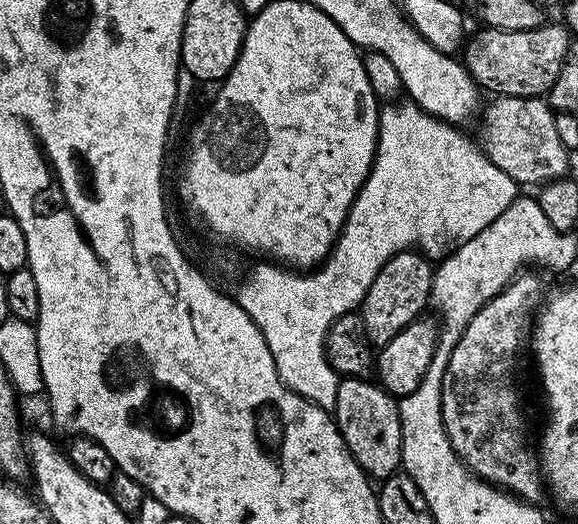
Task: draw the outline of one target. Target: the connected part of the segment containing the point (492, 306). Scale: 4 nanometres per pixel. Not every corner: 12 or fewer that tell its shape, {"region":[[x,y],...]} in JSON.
{"region":[[524,270],[466,326],[442,422],[469,472],[546,496],[516,389],[544,284]]}

